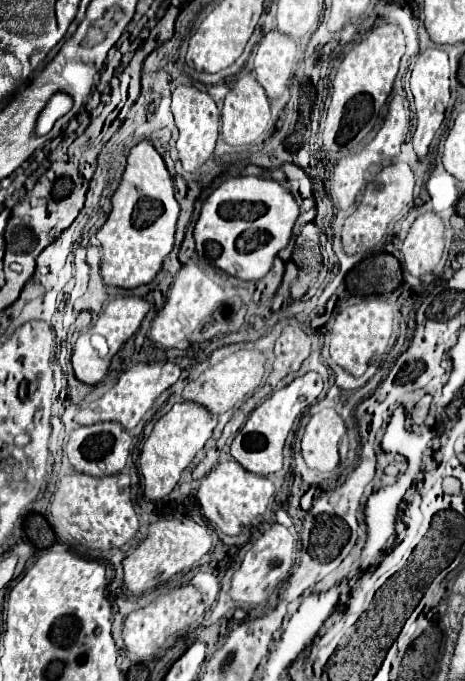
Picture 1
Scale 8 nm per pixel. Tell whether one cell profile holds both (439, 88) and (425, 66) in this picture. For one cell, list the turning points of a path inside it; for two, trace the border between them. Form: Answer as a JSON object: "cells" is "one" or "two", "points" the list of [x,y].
{"cells":"one","points":[[431,88]]}

